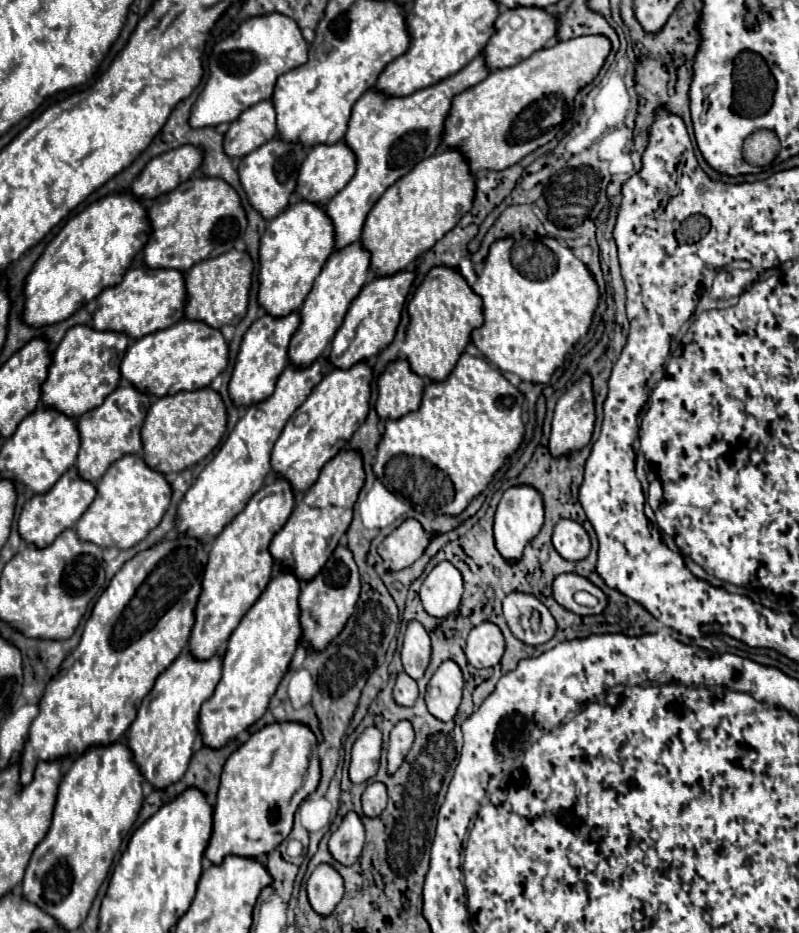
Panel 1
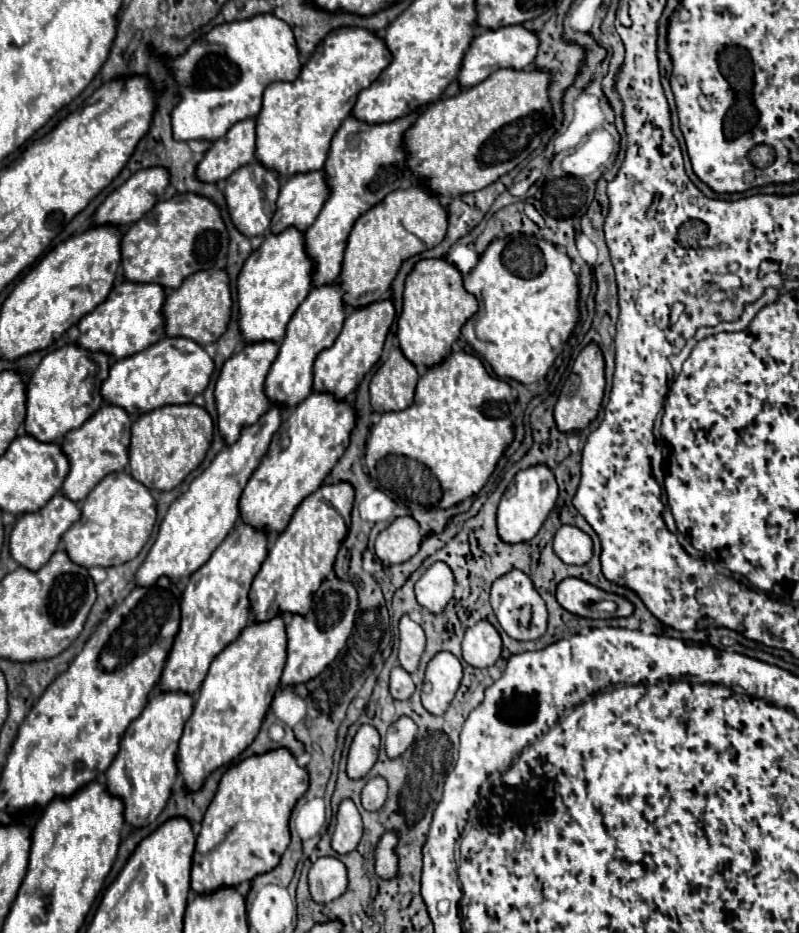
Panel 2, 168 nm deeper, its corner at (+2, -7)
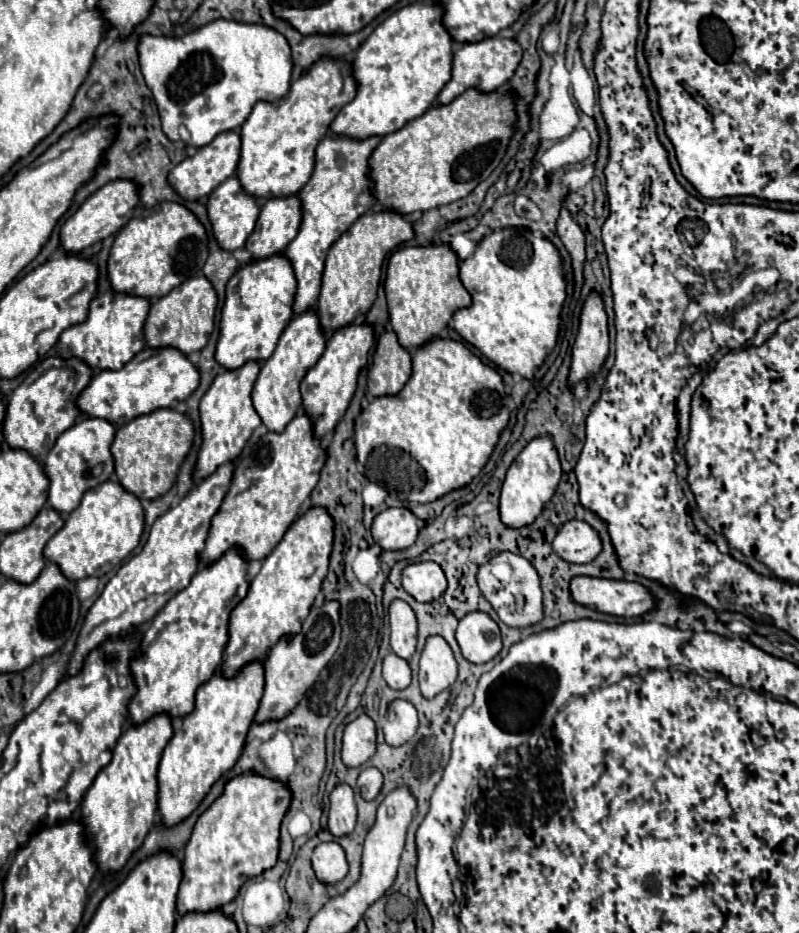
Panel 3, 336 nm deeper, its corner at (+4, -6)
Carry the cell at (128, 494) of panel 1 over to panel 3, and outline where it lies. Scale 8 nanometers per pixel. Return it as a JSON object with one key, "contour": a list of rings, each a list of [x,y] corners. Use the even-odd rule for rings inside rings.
{"contour":[[[106,480],[96,488],[90,488],[76,510],[70,512],[66,524],[56,532],[44,548],[44,556],[56,562],[62,574],[70,580],[80,580],[84,576],[102,576],[128,558],[140,542],[144,530],[144,508],[140,500],[124,490],[116,480]]]}

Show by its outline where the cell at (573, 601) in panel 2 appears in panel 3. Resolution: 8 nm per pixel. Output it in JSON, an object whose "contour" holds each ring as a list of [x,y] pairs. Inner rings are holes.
{"contour":[[[576,576],[570,580],[570,596],[576,604],[610,616],[632,618],[654,608],[654,600],[644,586],[624,580]]]}

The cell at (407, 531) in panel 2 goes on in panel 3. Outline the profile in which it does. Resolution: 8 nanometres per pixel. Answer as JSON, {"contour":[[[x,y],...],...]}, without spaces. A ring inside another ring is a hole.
{"contour":[[[388,508],[374,518],[372,536],[382,550],[404,550],[416,542],[418,518],[408,508]]]}

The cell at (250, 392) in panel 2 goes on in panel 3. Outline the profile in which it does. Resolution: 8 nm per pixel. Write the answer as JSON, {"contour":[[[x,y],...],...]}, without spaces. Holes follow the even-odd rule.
{"contour":[[[256,360],[246,362],[236,370],[220,372],[208,392],[200,400],[200,418],[202,418],[202,448],[198,454],[196,464],[196,480],[210,476],[220,464],[234,460],[246,442],[250,440],[252,432],[262,424],[254,404],[252,404],[252,388],[258,378],[260,364]]]}

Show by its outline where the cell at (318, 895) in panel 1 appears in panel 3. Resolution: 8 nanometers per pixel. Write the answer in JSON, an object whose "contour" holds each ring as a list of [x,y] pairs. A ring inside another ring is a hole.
{"contour":[[[324,842],[314,848],[312,868],[322,884],[338,884],[348,874],[344,850],[336,842]]]}

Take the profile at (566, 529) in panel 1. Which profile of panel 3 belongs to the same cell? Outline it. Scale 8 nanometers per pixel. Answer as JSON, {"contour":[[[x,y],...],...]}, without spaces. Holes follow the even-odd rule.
{"contour":[[[570,520],[558,530],[552,542],[552,548],[566,562],[586,564],[586,562],[592,562],[600,554],[602,542],[596,530],[592,530],[586,522]]]}

